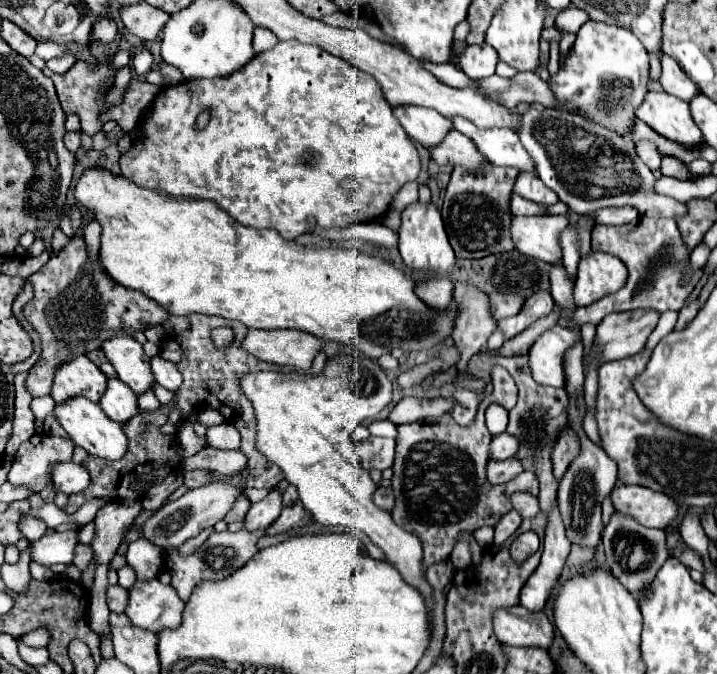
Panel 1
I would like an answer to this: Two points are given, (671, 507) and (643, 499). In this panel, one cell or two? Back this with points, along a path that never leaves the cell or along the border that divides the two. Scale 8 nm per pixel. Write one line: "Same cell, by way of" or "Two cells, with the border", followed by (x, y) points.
Same cell, by way of (658, 502)

